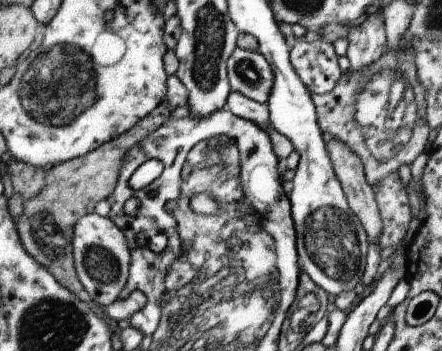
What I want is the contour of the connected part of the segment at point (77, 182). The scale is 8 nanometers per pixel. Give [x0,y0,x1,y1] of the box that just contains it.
[17,96,173,317]

